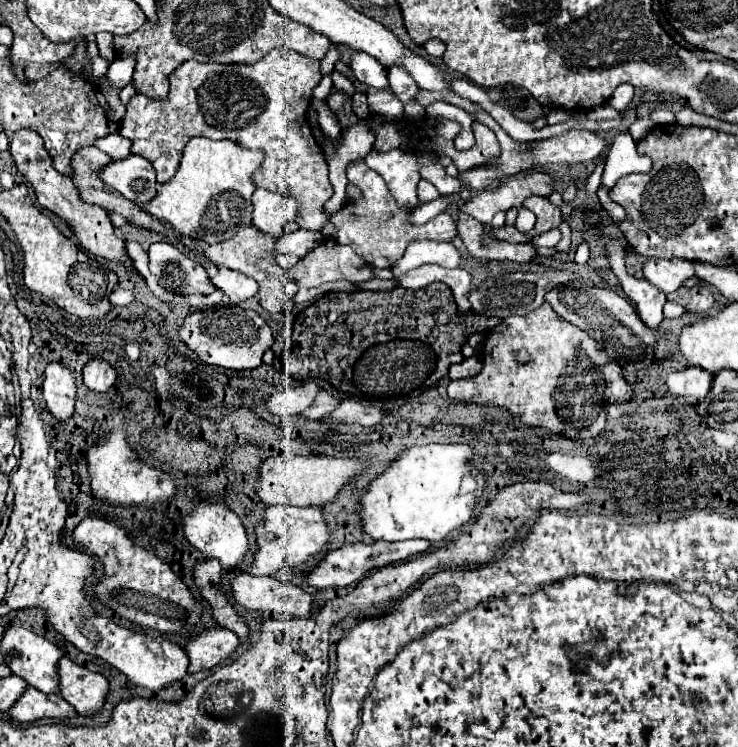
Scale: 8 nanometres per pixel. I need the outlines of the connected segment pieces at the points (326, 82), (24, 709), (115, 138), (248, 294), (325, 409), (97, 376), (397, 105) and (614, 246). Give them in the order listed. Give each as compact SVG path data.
M331 73L323 76L318 86L313 90L312 96L319 99L325 99L332 90L334 84Z
M28 687L24 695L10 707L10 717L20 721L20 723L32 723L42 717L76 717L78 713L56 693L40 693L34 687Z
M110 133L106 137L96 139L94 143L100 151L104 151L106 155L110 155L112 159L126 159L130 155L130 141L122 139L122 135L118 133Z
M218 267L218 273L214 277L210 277L210 281L230 297L230 303L240 303L244 299L252 299L258 291L256 281L252 281L244 273L238 273L238 271L232 271L226 267Z
M318 391L318 395L316 395L314 401L310 403L310 407L308 407L304 413L300 413L300 417L312 419L312 421L314 421L314 419L322 419L324 415L332 413L338 403L340 403L340 399L332 397L328 391Z
M100 359L90 361L84 367L82 375L84 375L84 385L94 393L106 393L116 383L116 369L112 369L112 365Z
M368 87L366 95L368 95L370 113L388 119L398 119L400 115L404 115L404 105L400 103L400 99L394 99L390 87L384 87L384 91L376 91L374 87Z
M610 239L606 247L608 247L608 251L612 251L608 255L610 267L616 273L616 277L620 279L620 285L622 285L626 297L634 303L634 309L636 309L640 321L650 329L658 329L660 323L664 321L662 307L666 303L666 295L658 287L652 287L648 281L640 281L636 277L630 277L624 271L624 255L618 253L618 251L622 251L618 241Z

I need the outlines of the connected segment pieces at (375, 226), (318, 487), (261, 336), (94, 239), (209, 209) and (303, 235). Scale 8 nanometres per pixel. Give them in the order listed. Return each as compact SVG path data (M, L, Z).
M364 159L350 163L346 173L348 173L348 183L362 189L362 199L348 201L338 213L330 215L330 223L338 229L338 243L352 247L356 251L356 255L360 255L372 267L388 267L390 269L404 255L410 241L416 241L416 239L418 241L424 241L424 239L452 241L456 237L456 225L448 213L440 213L432 221L428 221L426 225L420 225L420 227L406 223L406 219L410 217L410 211L404 211L396 205L384 179L376 171L368 169Z
M274 455L268 457L258 469L256 493L266 505L292 505L292 507L318 507L334 501L338 491L350 483L368 463L364 459L336 459L336 457L296 457L296 455Z
M218 305L192 311L178 327L178 339L188 349L192 349L200 361L234 371L254 369L262 365L264 351L270 349L274 343L268 323L258 313L242 309L238 305Z
M20 129L12 135L12 143L10 143L10 153L16 165L16 171L26 177L26 181L32 185L38 203L52 211L54 215L58 215L60 219L64 219L68 223L68 227L72 229L72 233L78 239L78 245L88 253L88 255L96 255L96 257L104 257L108 261L116 261L126 265L126 269L130 269L132 273L136 273L134 263L130 261L128 253L126 253L126 241L122 239L122 235L112 227L108 213L96 205L88 205L78 197L76 187L72 187L72 181L66 175L60 175L54 167L52 167L52 159L50 155L46 155L44 143L40 141L40 135L36 135L30 129Z
M194 137L184 147L182 161L180 161L180 167L174 173L174 177L158 187L156 197L148 205L144 205L144 211L148 215L172 225L180 237L202 239L206 243L220 243L224 239L230 239L240 227L246 227L252 221L250 197L256 191L256 185L252 183L250 175L260 167L262 159L264 159L262 151L242 149L240 145L236 147L236 143L228 141L228 139L212 141L206 137Z
M302 227L294 233L288 233L288 235L282 235L276 243L276 253L274 255L284 255L284 253L290 253L290 255L296 255L296 257L304 257L312 247L320 245L320 239L322 233L320 231L304 231Z

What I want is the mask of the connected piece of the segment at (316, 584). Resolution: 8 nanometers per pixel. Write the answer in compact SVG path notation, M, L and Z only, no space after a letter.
M412 539L412 541L398 541L398 543L388 543L388 541L376 541L376 543L354 543L354 545L344 545L340 549L328 551L328 555L318 561L318 565L308 573L306 583L314 589L330 589L330 587L348 587L356 581L360 581L368 571L386 567L390 563L406 561L412 555L424 553L430 549L428 541L422 539Z

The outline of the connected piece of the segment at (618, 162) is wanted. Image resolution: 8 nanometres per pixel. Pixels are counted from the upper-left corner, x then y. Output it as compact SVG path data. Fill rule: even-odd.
M628 131L618 133L608 151L602 185L606 189L612 189L616 181L626 173L648 173L650 167L652 161L646 155L640 155L636 151L636 141L632 139L632 135Z

